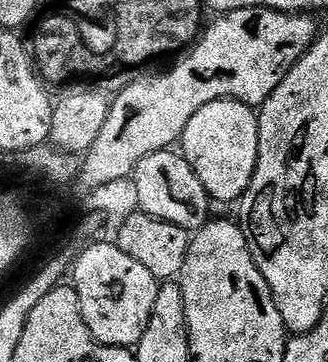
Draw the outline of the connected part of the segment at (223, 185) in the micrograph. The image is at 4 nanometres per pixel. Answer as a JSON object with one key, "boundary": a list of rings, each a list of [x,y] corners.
{"boundary":[[[221,98],[212,104],[204,104],[192,120],[188,120],[188,128],[184,128],[180,139],[180,153],[188,160],[188,164],[200,176],[200,184],[210,193],[211,199],[218,202],[237,203],[252,184],[252,176],[258,163],[258,116],[251,107],[232,98]]]}

